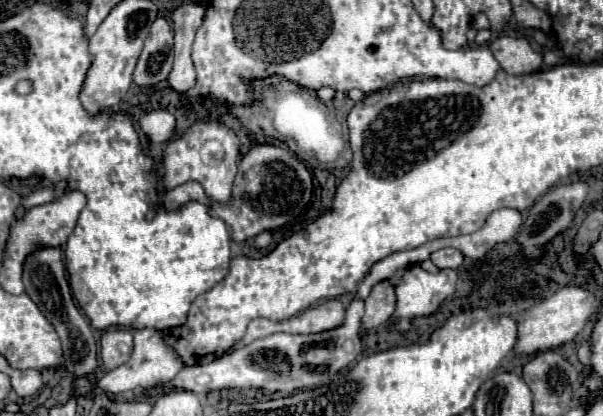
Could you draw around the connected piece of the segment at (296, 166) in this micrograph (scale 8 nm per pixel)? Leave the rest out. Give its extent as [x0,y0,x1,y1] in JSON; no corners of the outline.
[163,143,313,241]

